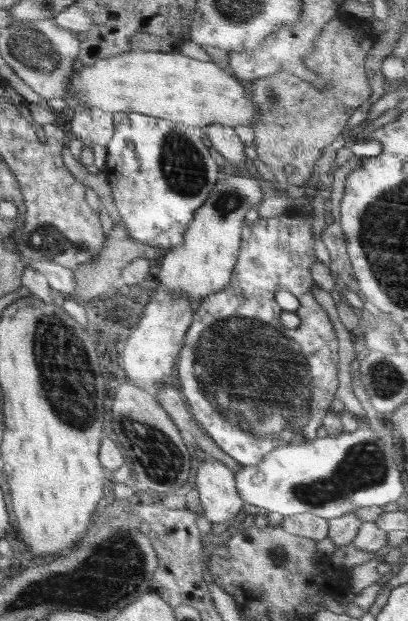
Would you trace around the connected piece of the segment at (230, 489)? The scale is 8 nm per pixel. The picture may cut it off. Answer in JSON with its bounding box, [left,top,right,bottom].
[195,458,247,523]

